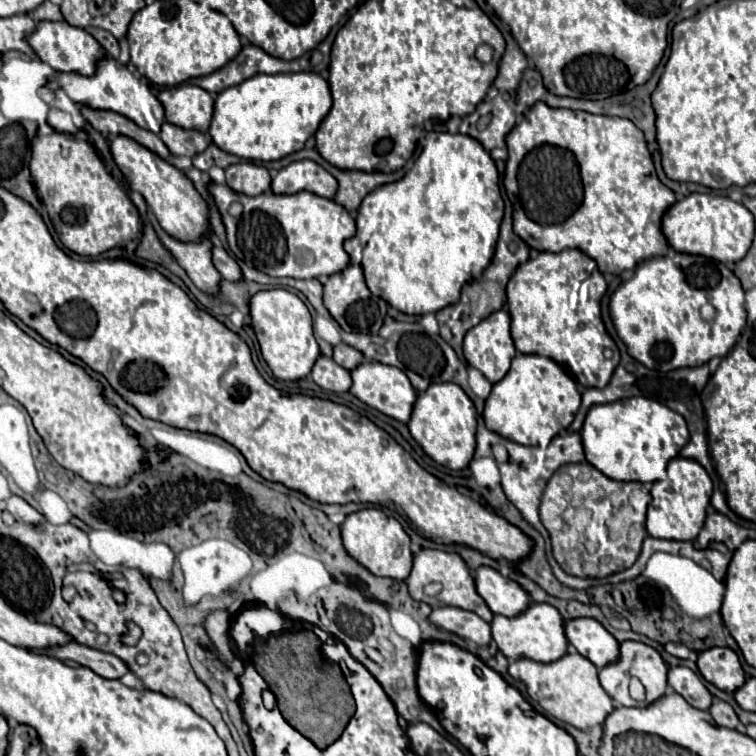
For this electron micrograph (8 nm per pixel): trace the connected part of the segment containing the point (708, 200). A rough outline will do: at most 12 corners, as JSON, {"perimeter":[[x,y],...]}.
{"perimeter":[[692,193],[662,217],[680,253],[740,261],[754,217],[722,195]]}

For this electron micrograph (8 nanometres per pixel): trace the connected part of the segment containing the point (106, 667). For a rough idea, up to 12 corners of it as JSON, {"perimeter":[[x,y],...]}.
{"perimeter":[[76,641],[30,649],[76,661],[94,673],[118,679],[128,667],[110,653]]}

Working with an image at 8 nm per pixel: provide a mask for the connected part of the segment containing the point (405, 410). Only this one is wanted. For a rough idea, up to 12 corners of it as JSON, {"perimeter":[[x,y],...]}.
{"perimeter":[[362,363],[352,395],[408,423],[418,393],[404,371]]}

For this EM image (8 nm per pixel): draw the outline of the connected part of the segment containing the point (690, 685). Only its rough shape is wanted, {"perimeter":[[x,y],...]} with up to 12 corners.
{"perimeter":[[670,667],[668,685],[696,709],[710,709],[712,693],[688,667]]}

